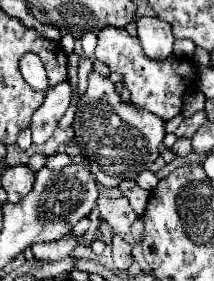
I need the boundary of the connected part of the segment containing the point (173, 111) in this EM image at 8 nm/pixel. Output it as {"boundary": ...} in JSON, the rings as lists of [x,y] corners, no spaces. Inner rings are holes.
{"boundary":[[[104,27],[98,31],[98,45],[94,57],[110,67],[110,71],[122,75],[122,85],[130,91],[130,101],[138,107],[144,107],[164,121],[174,119],[182,113],[184,97],[192,85],[196,85],[194,63],[174,63],[174,57],[164,61],[152,61],[146,57],[138,37],[128,35],[126,29]]]}

